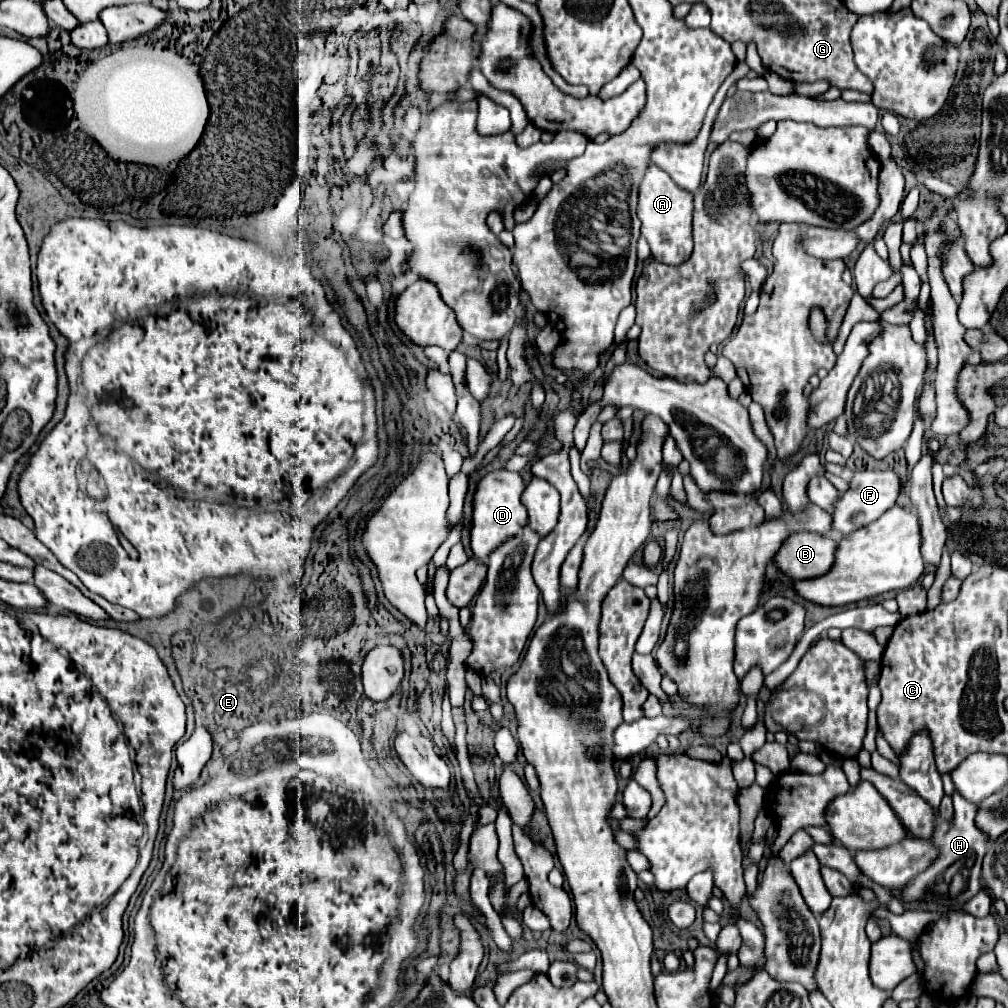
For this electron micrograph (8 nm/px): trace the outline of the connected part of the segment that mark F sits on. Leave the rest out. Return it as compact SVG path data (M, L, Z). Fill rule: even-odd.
M855 472L853 478L849 480L849 490L841 492L839 500L833 504L831 530L847 536L857 528L863 528L869 522L877 520L885 510L889 510L895 504L899 496L899 488L901 482L893 472Z

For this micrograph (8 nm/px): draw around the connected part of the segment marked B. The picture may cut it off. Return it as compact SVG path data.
M795 532L781 544L773 556L773 564L793 580L815 578L833 564L835 548L837 542L823 534Z

